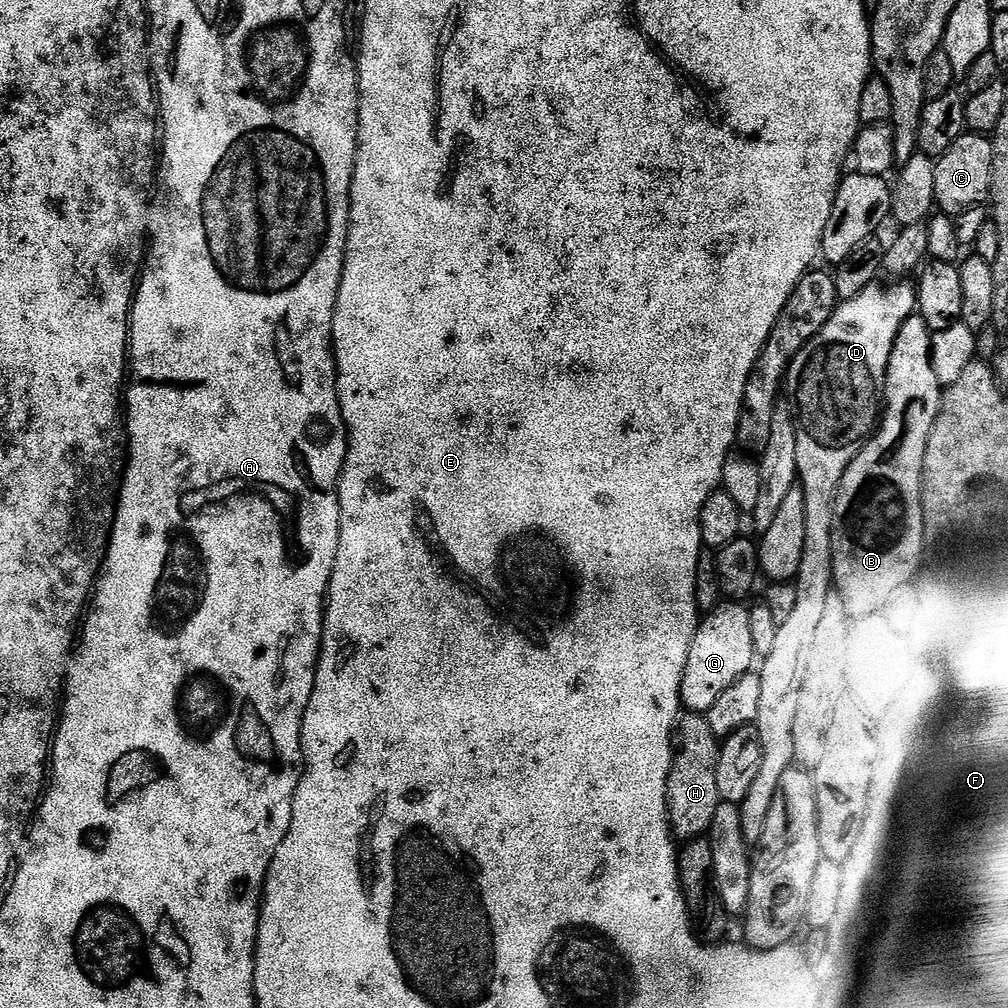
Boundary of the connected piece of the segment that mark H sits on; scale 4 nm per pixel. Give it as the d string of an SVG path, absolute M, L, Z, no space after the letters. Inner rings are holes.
M685 711L677 719L672 769L668 775L668 827L677 841L687 842L703 837L710 822L714 822L714 810L718 810L722 802L716 777L720 745L714 730L710 730L707 715Z

